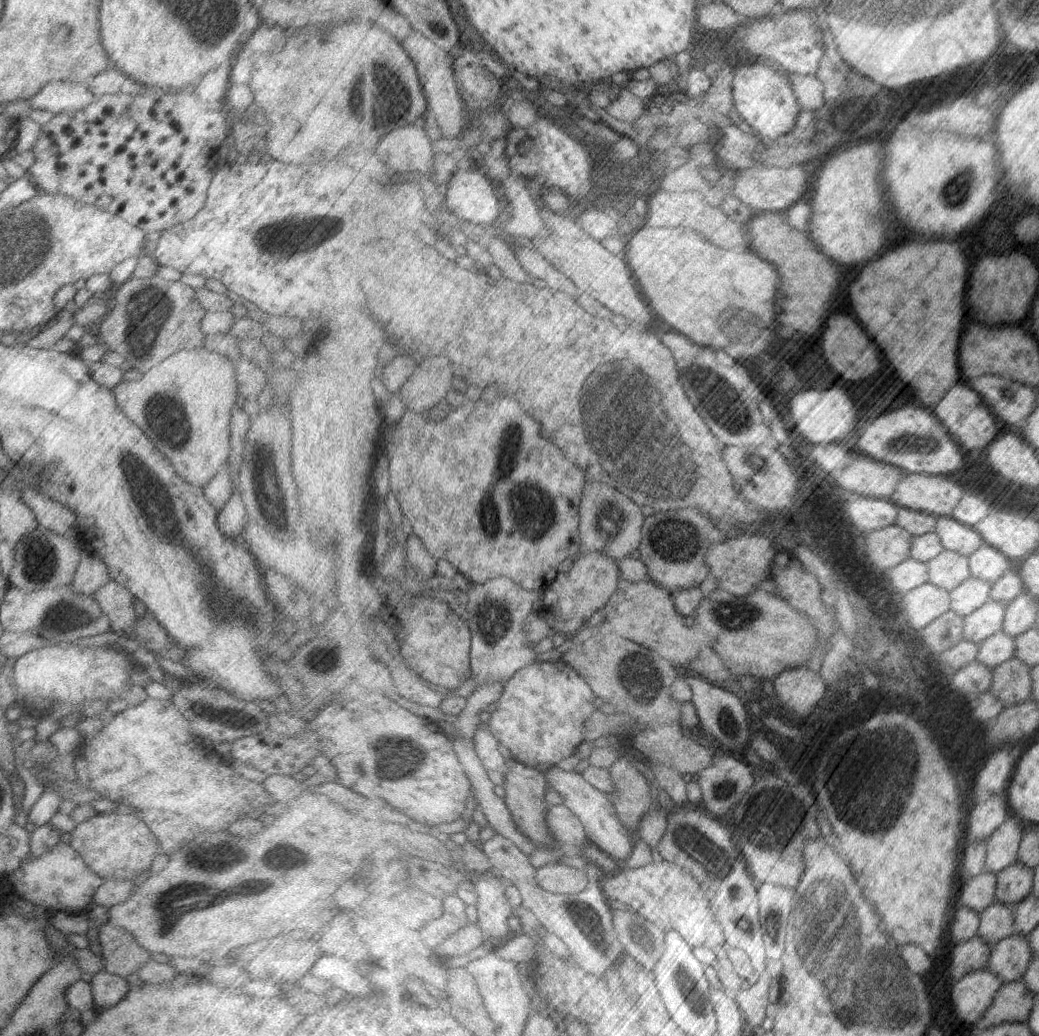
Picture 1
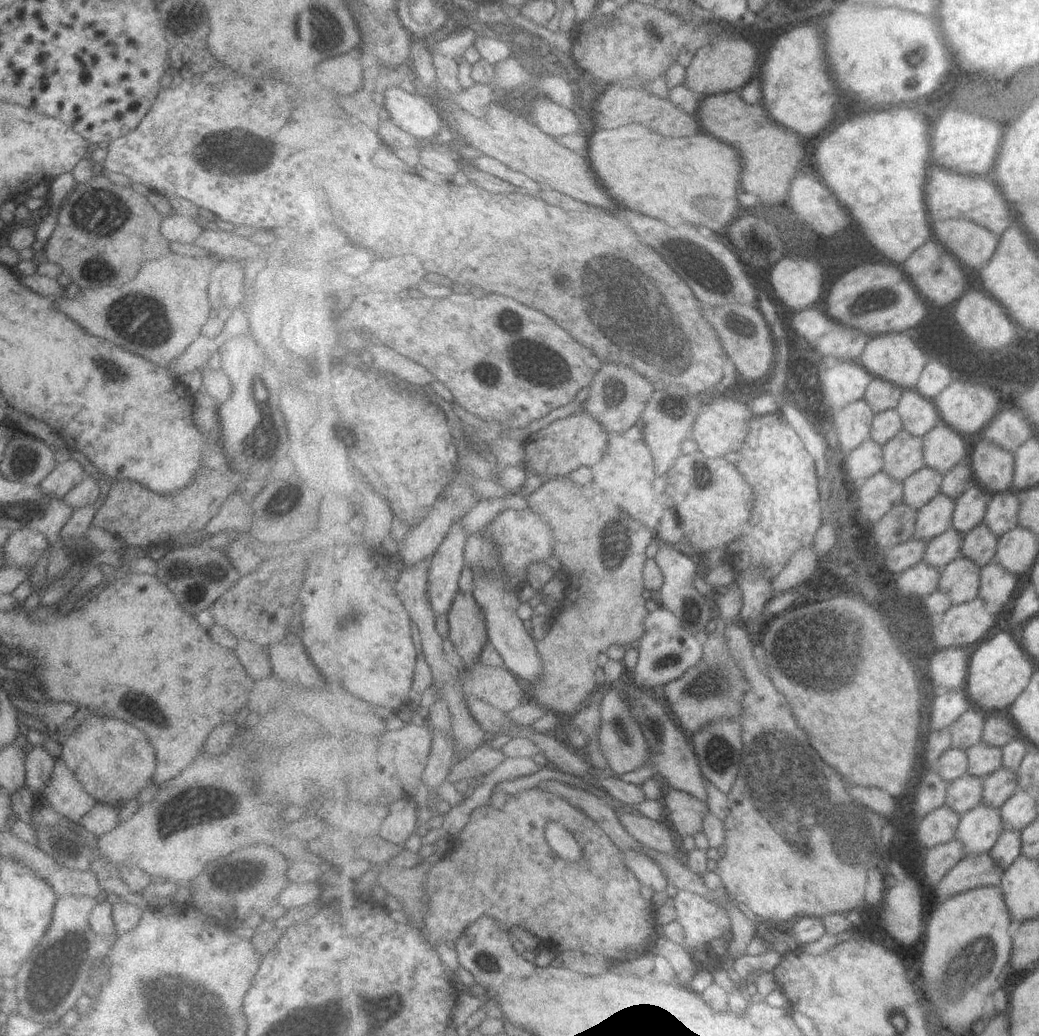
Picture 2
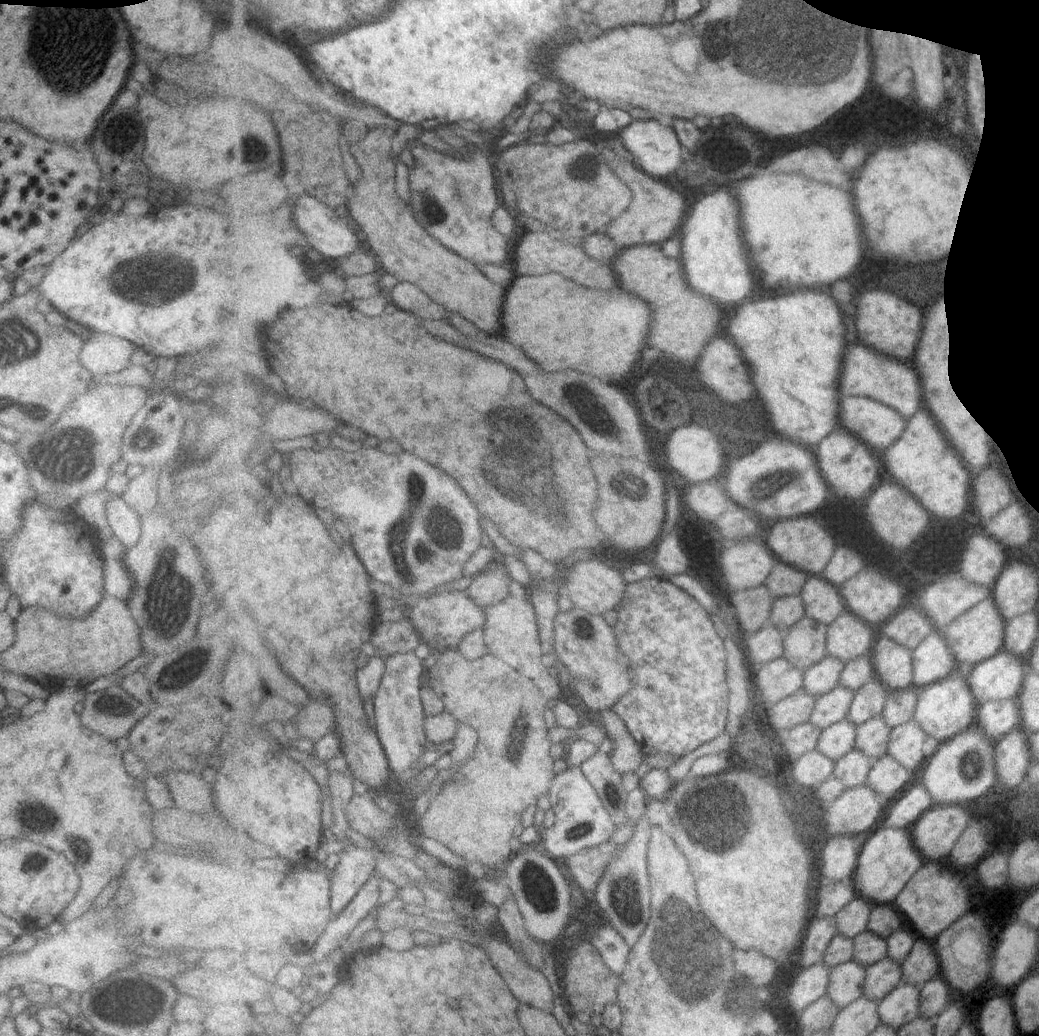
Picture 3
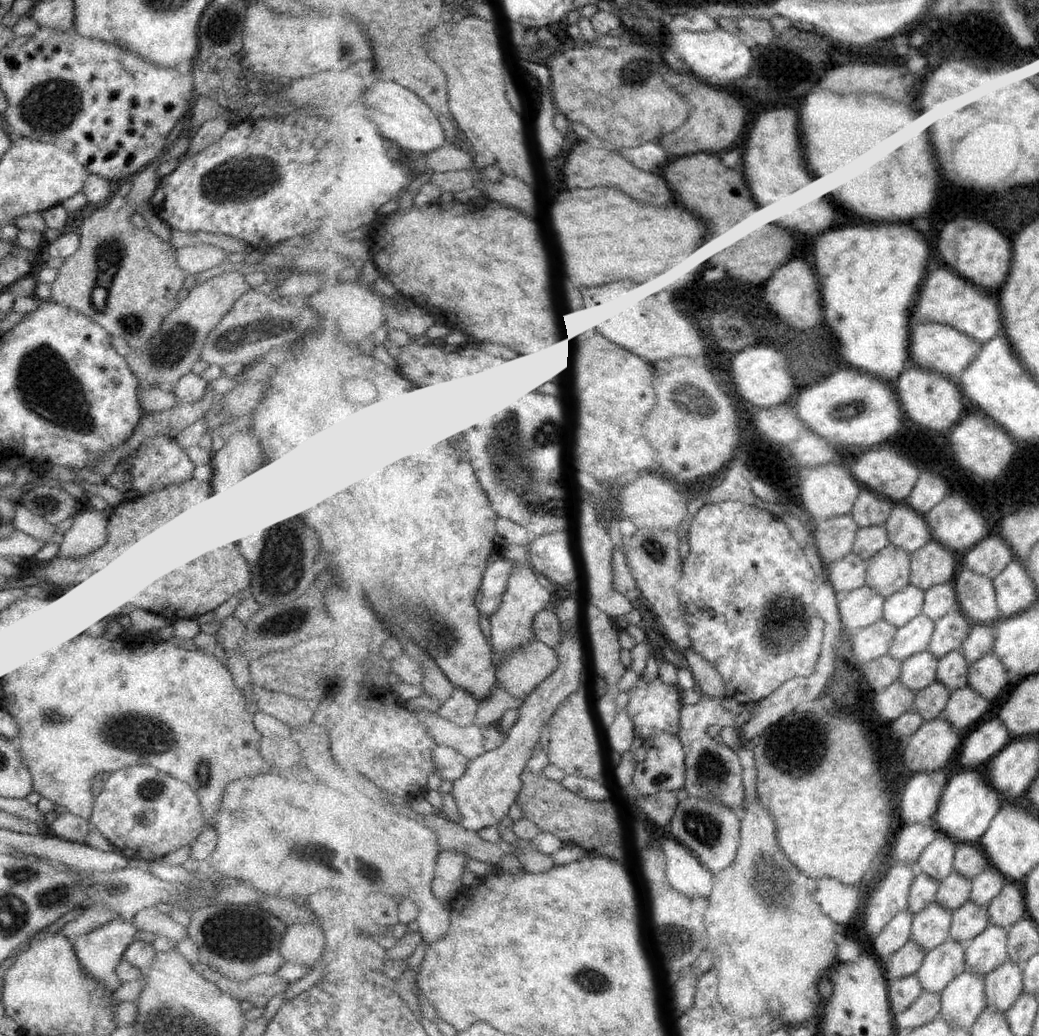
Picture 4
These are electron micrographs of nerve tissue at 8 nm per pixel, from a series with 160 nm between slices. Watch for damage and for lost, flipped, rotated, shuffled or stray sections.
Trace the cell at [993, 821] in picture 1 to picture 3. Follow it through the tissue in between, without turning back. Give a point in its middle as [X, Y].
[832, 898]

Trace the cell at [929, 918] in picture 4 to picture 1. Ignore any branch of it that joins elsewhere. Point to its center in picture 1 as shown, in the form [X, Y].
[998, 924]

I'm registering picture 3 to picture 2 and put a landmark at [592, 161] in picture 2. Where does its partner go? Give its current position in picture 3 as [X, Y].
[520, 300]

